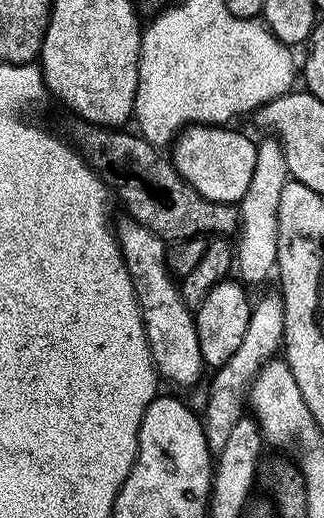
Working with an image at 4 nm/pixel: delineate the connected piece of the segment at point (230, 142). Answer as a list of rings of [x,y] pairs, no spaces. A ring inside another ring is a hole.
[[[189,125],[177,134],[170,147],[170,158],[176,172],[191,185],[195,191],[202,193],[215,203],[239,204],[250,185],[250,177],[254,177],[254,161],[256,160],[257,140],[243,135],[240,131],[231,131],[228,125]]]

